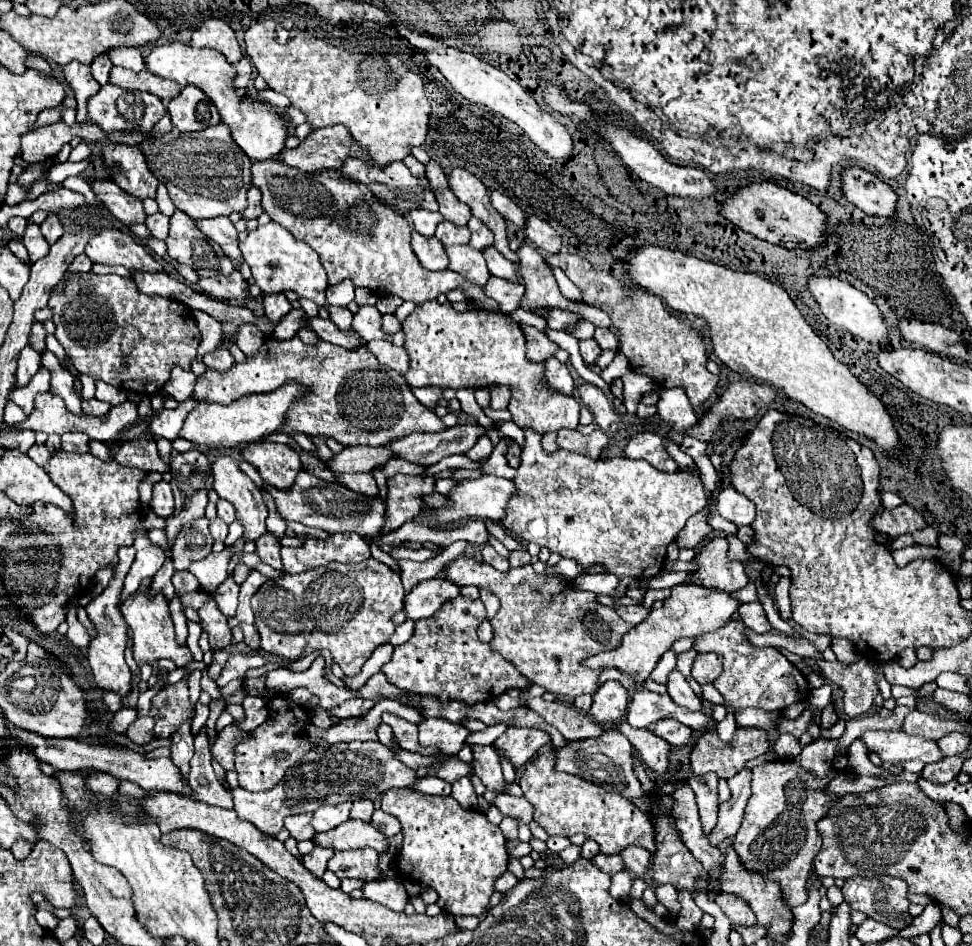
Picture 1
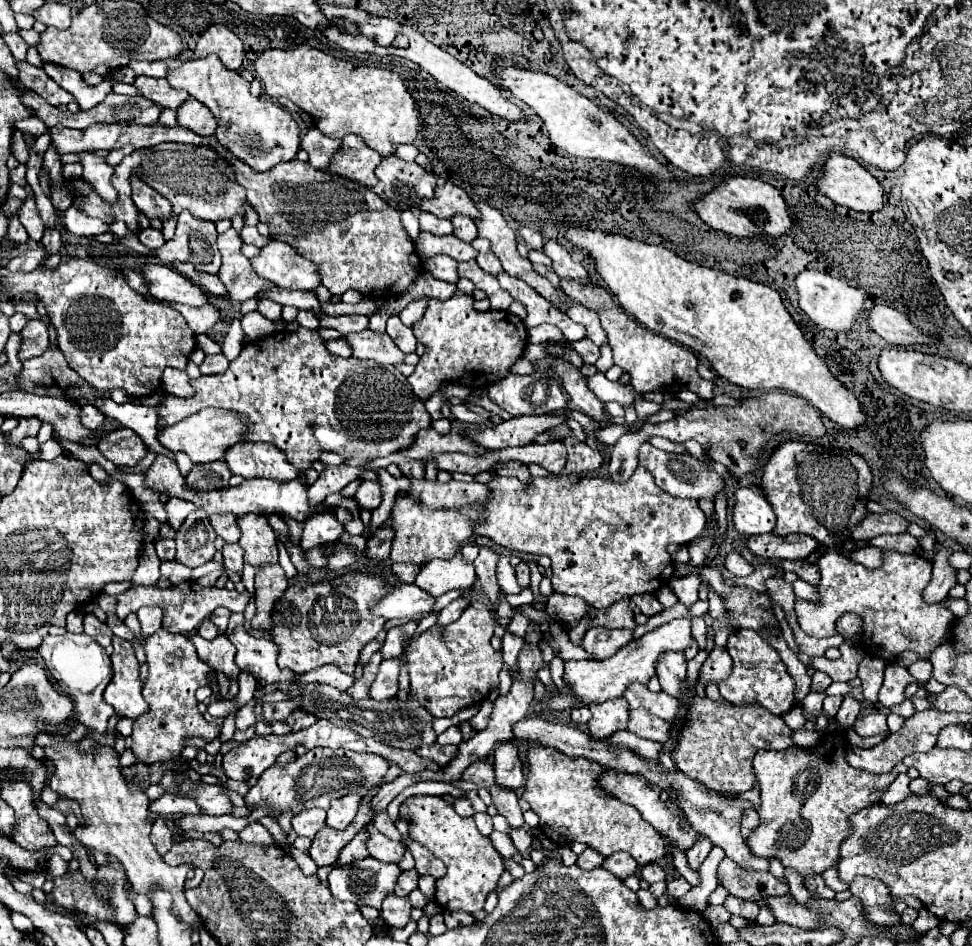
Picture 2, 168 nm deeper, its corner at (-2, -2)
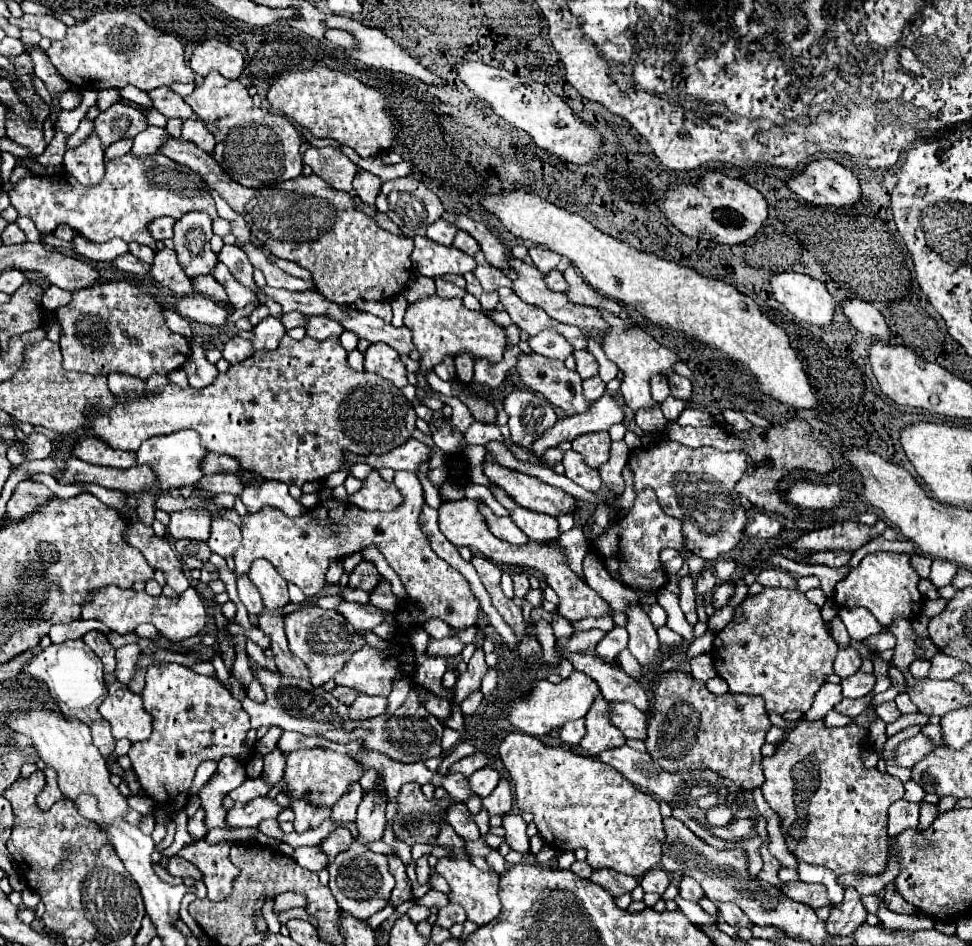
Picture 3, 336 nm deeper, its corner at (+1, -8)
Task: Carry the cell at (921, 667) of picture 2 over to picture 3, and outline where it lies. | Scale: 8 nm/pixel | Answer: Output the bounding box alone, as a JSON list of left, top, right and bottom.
[889,619,917,673]

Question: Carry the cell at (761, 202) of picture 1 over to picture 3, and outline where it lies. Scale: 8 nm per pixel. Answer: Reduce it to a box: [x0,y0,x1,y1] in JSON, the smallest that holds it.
[659,173,769,245]

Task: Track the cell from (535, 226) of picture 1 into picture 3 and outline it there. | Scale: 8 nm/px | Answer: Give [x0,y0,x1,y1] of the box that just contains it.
[563,267,623,315]

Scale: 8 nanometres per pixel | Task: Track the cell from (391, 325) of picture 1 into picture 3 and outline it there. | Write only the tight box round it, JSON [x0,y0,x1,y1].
[365,343,407,389]

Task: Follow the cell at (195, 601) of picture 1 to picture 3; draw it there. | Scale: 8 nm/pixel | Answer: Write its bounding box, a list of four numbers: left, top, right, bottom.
[81,587,207,643]

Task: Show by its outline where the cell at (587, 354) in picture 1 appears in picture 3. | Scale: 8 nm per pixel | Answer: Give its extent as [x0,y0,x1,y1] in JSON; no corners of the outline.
[573,351,597,379]

